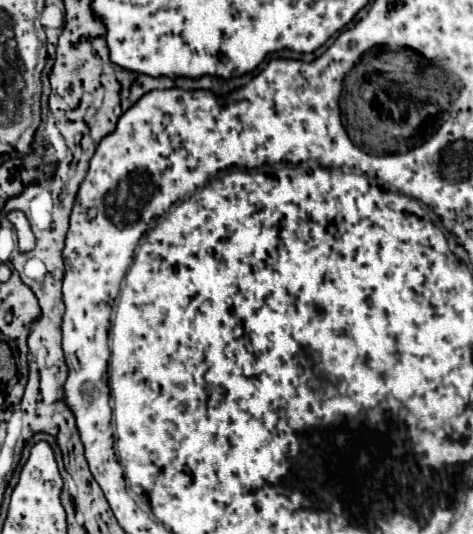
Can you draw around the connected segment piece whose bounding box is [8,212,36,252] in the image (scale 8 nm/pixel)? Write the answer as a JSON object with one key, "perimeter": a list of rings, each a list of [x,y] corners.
{"perimeter":[[[10,212],[8,220],[14,224],[14,228],[18,232],[18,246],[20,246],[20,250],[22,252],[32,250],[34,244],[36,244],[36,238],[34,238],[34,234],[30,230],[30,224],[28,224],[26,216],[22,212]]]}

